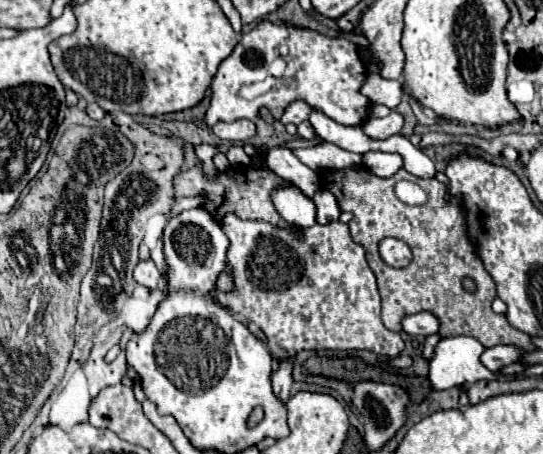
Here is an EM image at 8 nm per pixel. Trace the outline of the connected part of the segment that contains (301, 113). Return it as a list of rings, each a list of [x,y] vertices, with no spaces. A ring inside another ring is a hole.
[[[293,102],[293,104],[287,106],[281,122],[283,124],[289,124],[289,122],[301,124],[301,122],[305,122],[309,118],[309,114],[311,114],[311,106],[309,104],[305,104],[305,102]]]

